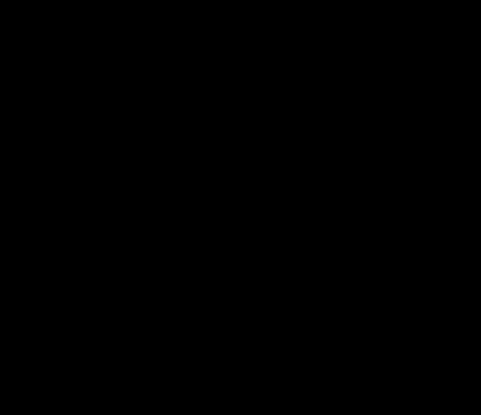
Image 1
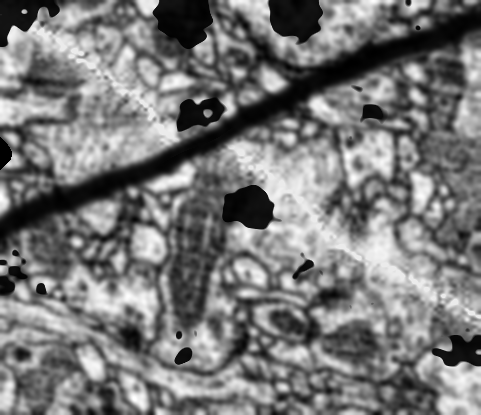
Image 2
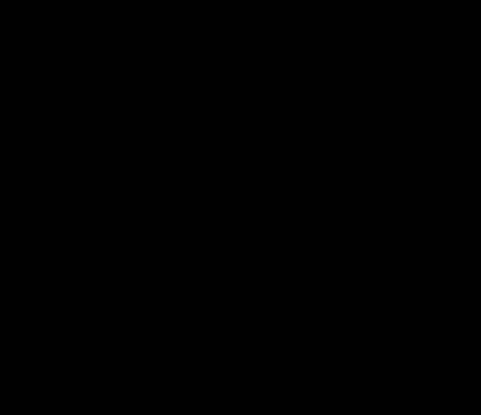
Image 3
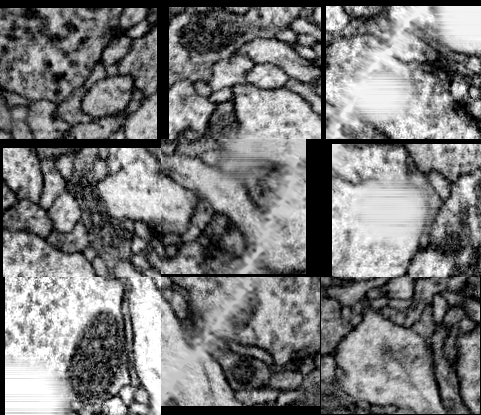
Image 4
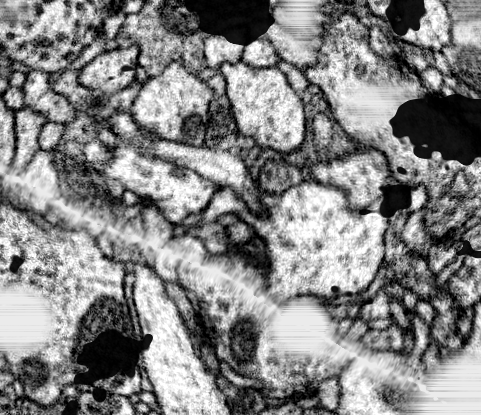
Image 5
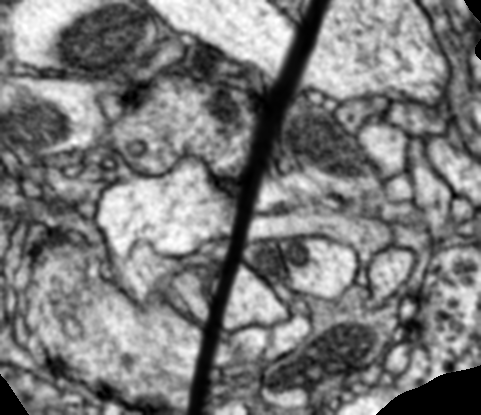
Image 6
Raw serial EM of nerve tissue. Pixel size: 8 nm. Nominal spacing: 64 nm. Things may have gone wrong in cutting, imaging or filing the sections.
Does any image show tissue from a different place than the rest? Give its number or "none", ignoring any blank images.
2

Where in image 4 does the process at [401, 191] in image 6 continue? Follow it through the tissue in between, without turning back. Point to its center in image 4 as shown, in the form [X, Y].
[65, 164]

